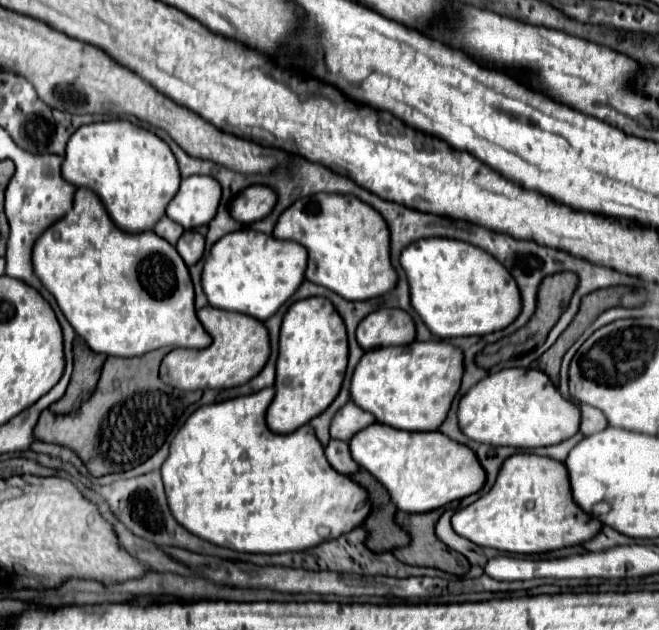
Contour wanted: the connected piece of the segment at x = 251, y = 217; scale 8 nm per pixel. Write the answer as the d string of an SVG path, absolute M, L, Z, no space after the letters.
M255 184L237 194L237 198L231 204L231 216L243 224L253 224L257 220L263 220L273 210L275 202L275 190L263 184Z

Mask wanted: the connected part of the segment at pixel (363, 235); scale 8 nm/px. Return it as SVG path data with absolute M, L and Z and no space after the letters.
M315 194L291 204L279 218L273 236L295 240L309 252L307 280L325 286L345 300L369 300L387 294L397 284L397 272L389 256L389 228L375 208L357 198L357 212L351 208L353 196Z

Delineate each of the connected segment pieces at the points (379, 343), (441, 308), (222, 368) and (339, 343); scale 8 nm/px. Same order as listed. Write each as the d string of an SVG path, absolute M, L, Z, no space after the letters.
M379 308L365 316L357 328L357 342L363 350L401 346L415 340L415 322L401 308Z
M423 238L409 244L401 252L401 266L407 274L411 288L411 304L429 330L439 338L455 338L455 336L485 336L495 330L507 328L521 314L521 292L509 270L489 256L483 248L477 248L463 240L451 238Z
M205 306L197 312L201 324L213 338L213 344L203 350L171 350L161 362L161 380L181 390L207 390L241 386L255 378L271 354L269 332L263 322L239 312Z
M327 298L295 302L281 326L277 358L277 394L267 410L267 426L277 434L289 434L319 416L339 394L349 358L345 324Z

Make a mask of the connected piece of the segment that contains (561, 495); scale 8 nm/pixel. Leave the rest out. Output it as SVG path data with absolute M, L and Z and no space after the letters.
M537 454L509 456L491 492L459 510L451 518L451 524L459 536L479 546L517 554L537 554L583 544L603 528L599 518L577 508L569 490L565 464Z

